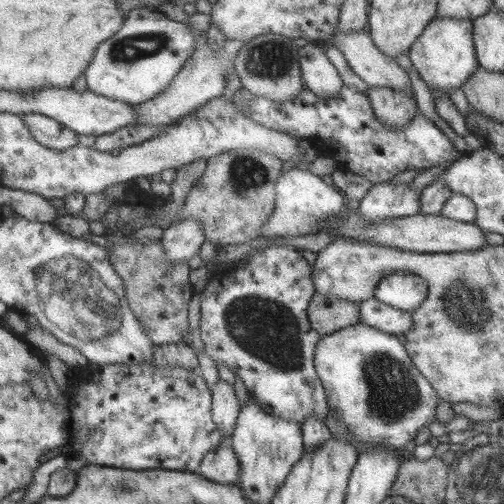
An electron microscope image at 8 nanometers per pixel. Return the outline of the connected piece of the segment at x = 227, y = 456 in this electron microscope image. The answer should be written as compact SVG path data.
M225 440L214 450L204 454L197 473L217 483L238 482L240 461L232 449L231 440Z

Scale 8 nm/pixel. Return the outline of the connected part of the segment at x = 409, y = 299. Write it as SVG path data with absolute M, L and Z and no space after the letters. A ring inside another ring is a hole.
M396 272L378 282L373 297L387 306L412 312L422 305L428 292L426 281L418 274Z

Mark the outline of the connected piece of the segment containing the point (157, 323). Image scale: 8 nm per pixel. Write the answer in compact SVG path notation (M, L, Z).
M112 234L105 236L113 241L107 252L118 275L125 282L129 308L140 320L143 332L154 345L183 343L185 335L189 332L188 313L190 301L195 294L189 278L188 261L168 261L166 249L160 241L142 244L130 239L127 234L126 242L120 242Z

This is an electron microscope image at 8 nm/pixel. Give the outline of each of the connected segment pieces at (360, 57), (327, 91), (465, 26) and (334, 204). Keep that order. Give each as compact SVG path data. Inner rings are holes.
M368 28L352 33L334 35L333 45L346 57L350 68L371 87L404 91L414 97L411 80L406 70L394 57L378 50Z
M310 44L300 49L301 77L304 86L318 97L336 97L343 87L338 69L328 60L325 49Z
M435 17L424 32L414 41L408 55L420 77L426 82L434 98L448 98L450 89L462 88L479 67L474 39L472 39L472 19Z
M294 167L280 173L276 181L276 206L264 226L258 229L258 236L305 235L320 232L326 227L326 219L334 217L344 208L344 198L334 185L328 185L322 177L313 174L310 169Z

